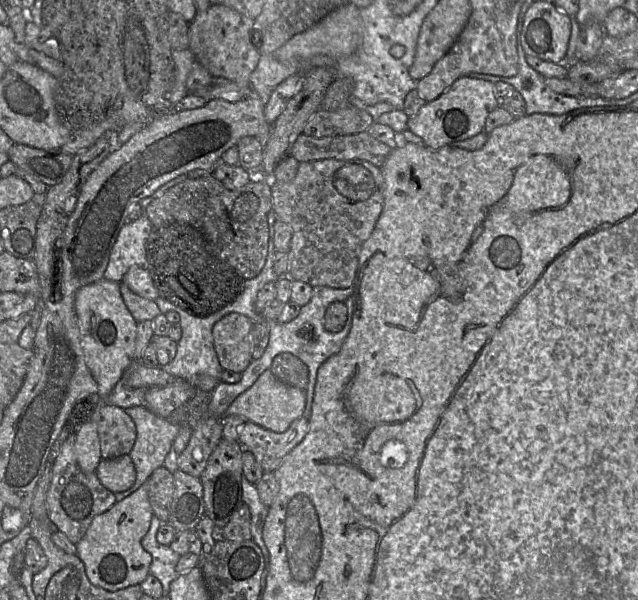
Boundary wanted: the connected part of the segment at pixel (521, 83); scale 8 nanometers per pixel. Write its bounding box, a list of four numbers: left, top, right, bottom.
[500,35,611,115]

